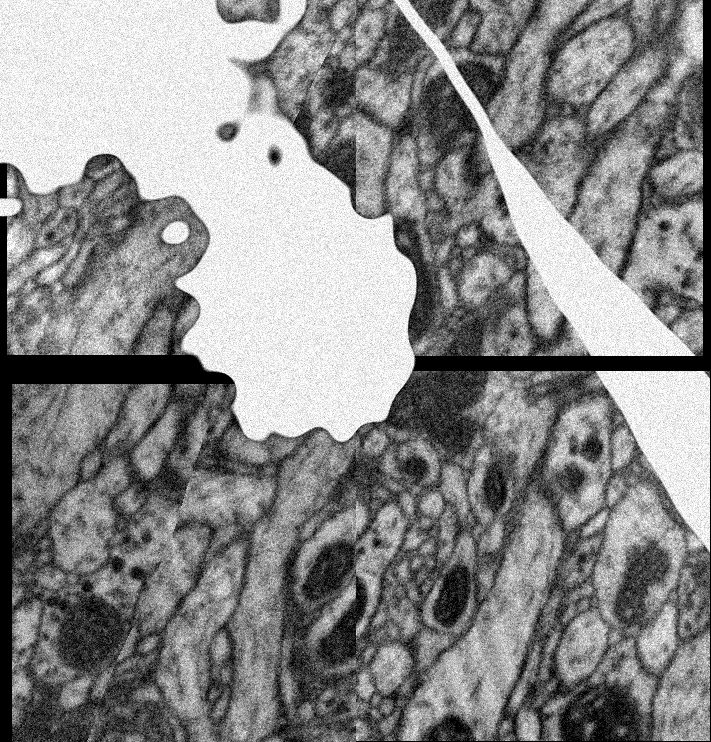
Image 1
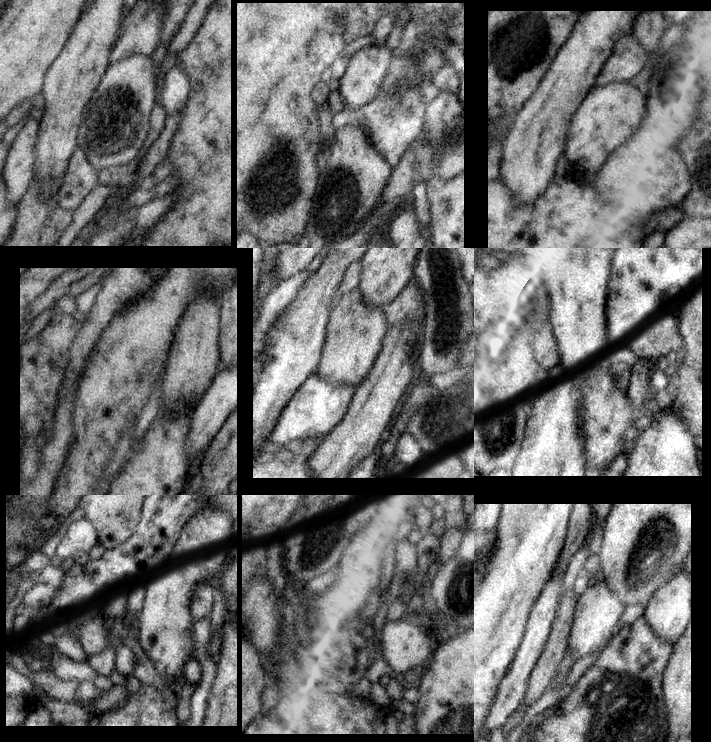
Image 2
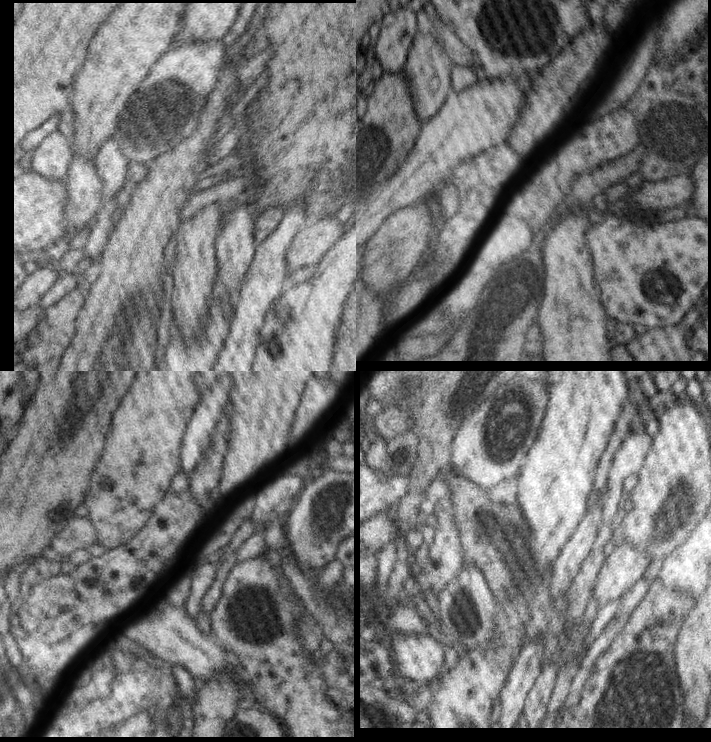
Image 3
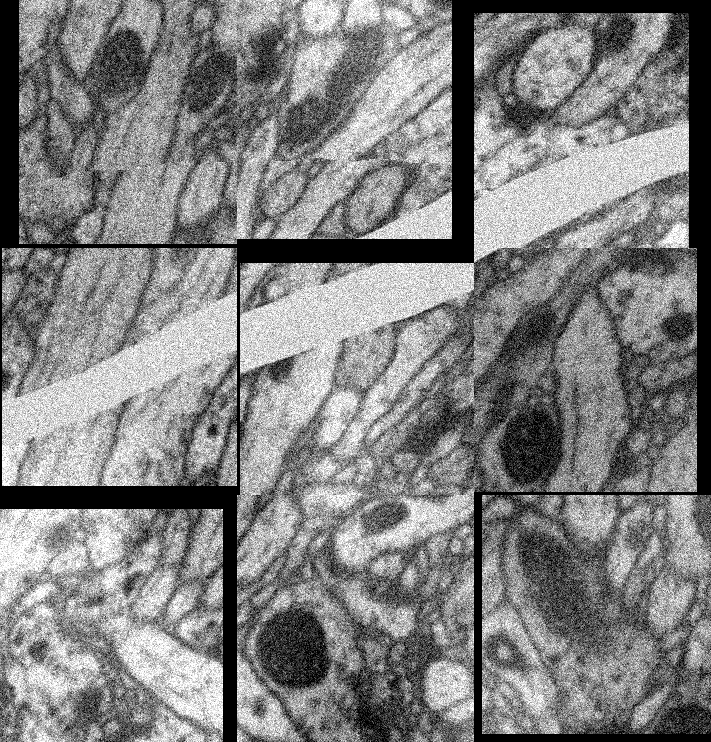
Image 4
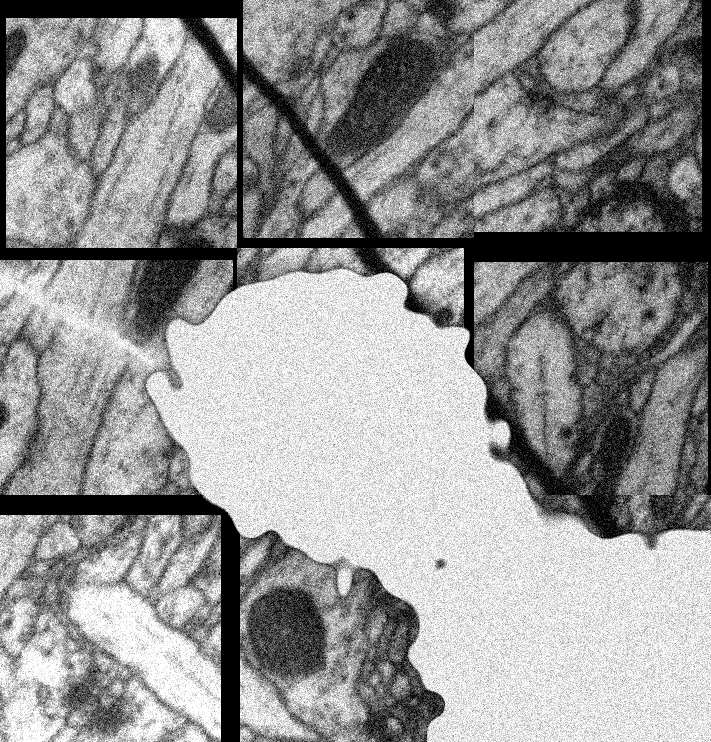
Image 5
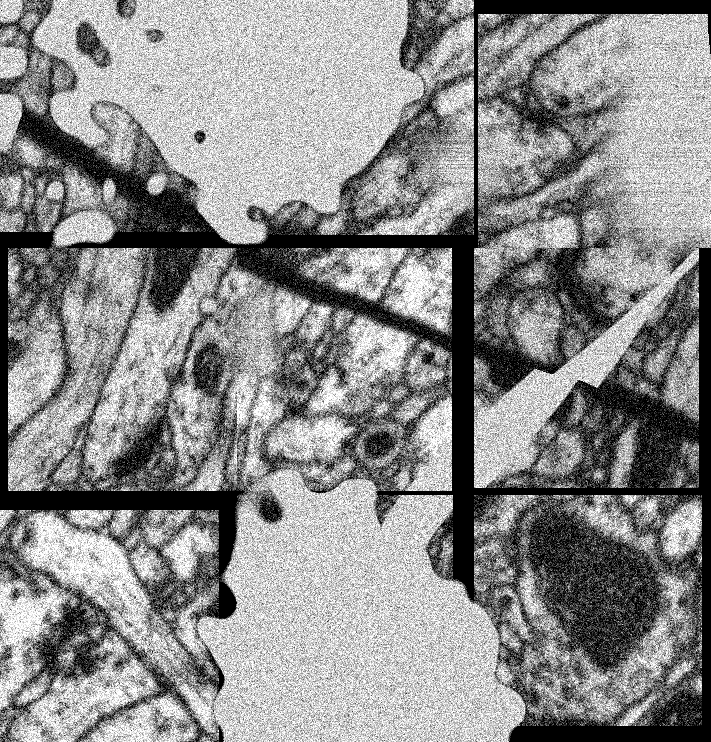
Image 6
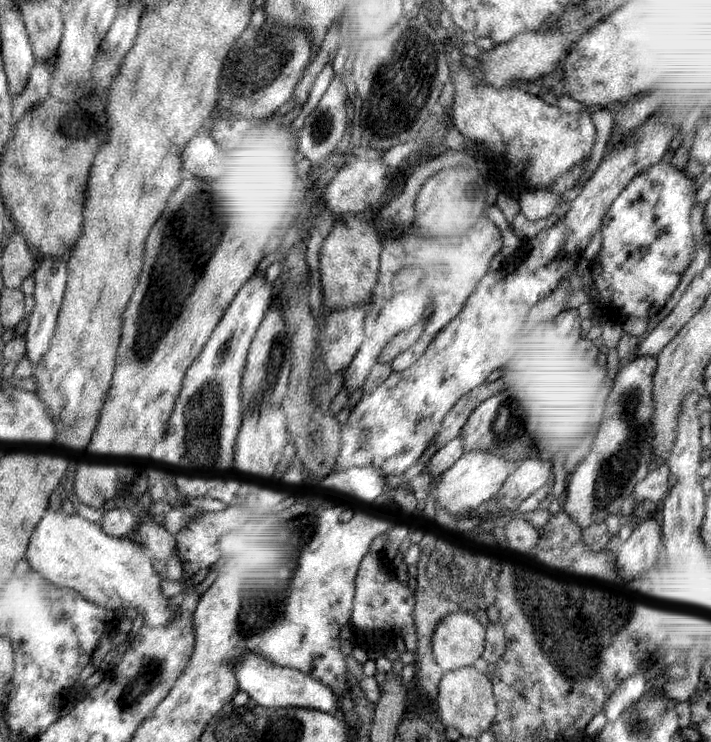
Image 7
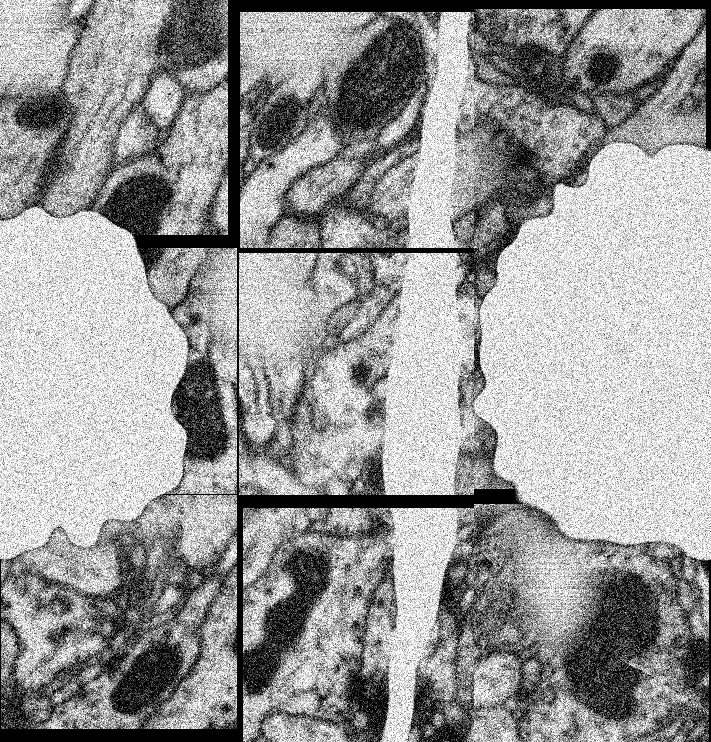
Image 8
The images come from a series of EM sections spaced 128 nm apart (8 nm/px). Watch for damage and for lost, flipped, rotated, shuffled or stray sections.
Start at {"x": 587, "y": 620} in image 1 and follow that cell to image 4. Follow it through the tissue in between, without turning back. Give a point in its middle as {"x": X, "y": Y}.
{"x": 670, "y": 599}

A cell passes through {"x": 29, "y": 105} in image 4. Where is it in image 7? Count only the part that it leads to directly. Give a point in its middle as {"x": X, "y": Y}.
{"x": 17, "y": 51}

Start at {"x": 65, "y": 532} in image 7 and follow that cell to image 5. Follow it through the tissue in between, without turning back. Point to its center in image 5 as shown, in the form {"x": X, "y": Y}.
{"x": 116, "y": 619}

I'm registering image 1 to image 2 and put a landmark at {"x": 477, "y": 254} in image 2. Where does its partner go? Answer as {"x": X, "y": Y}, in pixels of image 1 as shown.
{"x": 467, "y": 234}

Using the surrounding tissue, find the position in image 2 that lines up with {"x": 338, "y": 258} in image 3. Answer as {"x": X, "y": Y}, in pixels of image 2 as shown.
{"x": 333, "y": 251}

